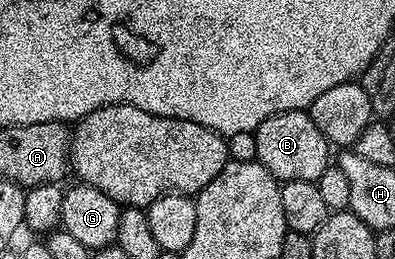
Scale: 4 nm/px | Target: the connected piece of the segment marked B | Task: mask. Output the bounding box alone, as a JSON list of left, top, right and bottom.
[256,111,330,180]

